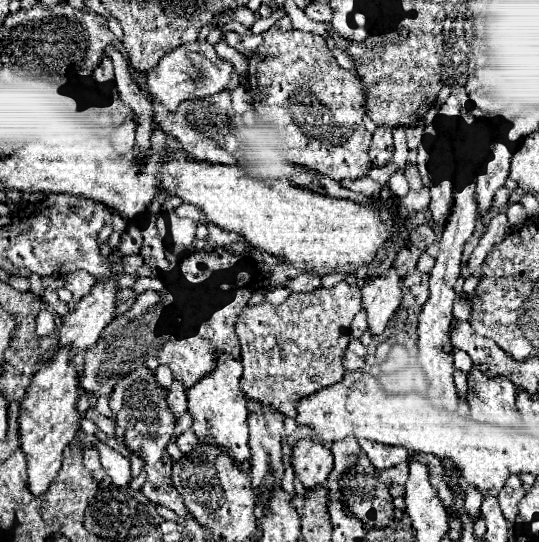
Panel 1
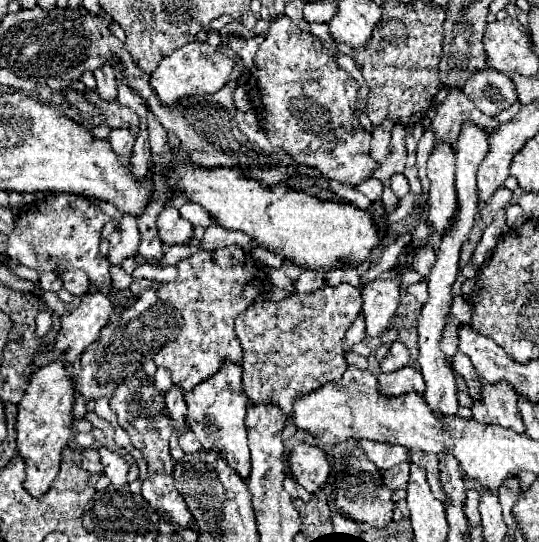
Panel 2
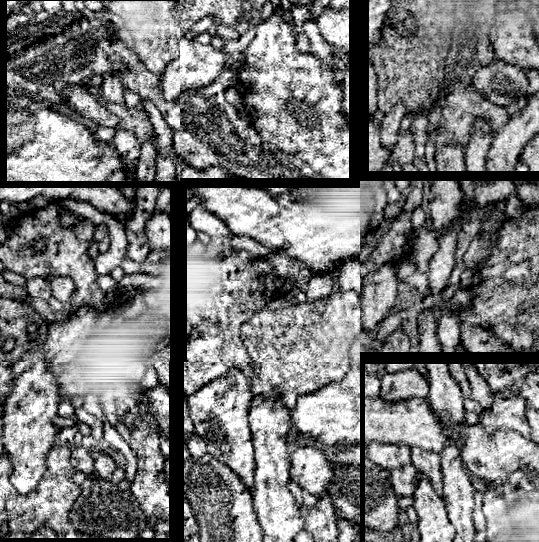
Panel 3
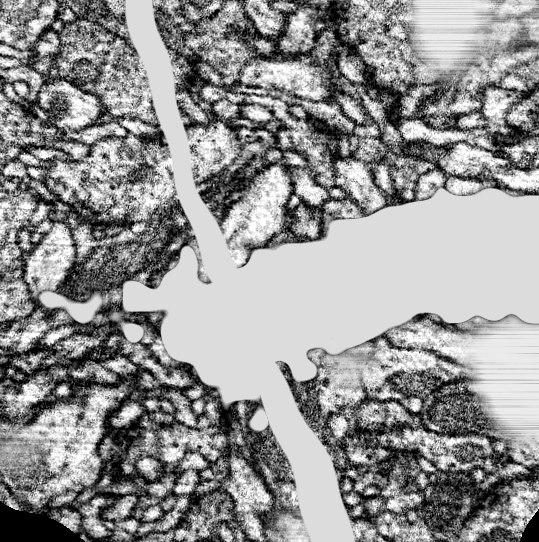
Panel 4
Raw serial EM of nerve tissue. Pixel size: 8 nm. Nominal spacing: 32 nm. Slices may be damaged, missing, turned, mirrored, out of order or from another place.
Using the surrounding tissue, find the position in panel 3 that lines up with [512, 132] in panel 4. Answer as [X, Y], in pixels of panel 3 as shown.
[491, 443]

